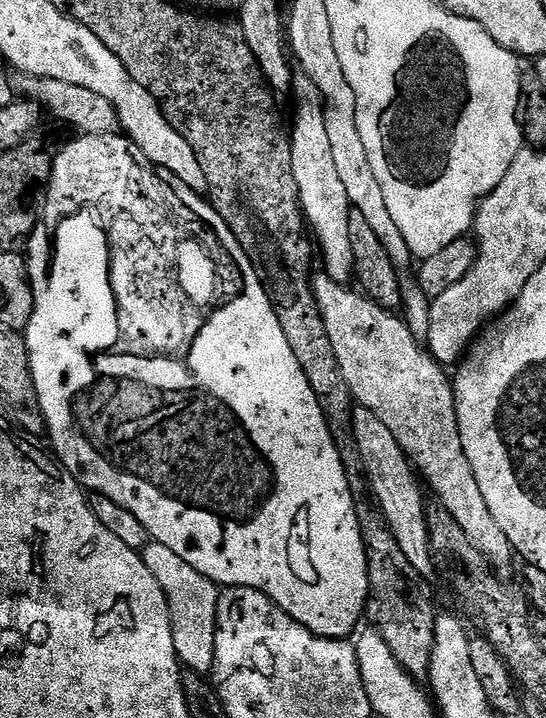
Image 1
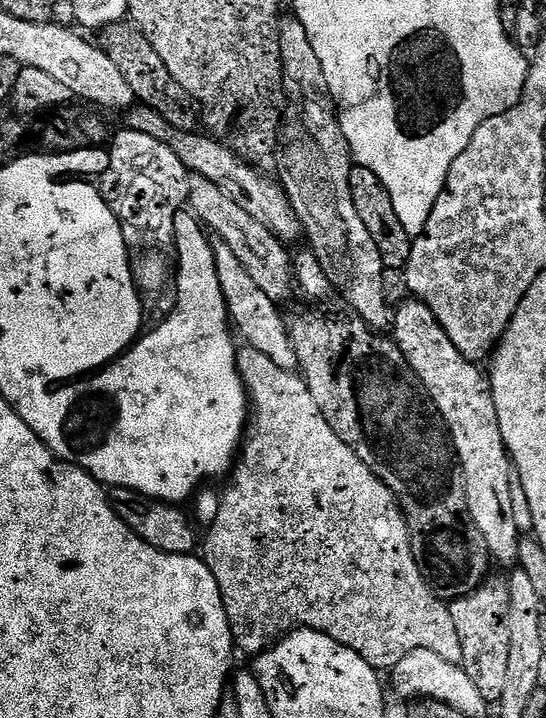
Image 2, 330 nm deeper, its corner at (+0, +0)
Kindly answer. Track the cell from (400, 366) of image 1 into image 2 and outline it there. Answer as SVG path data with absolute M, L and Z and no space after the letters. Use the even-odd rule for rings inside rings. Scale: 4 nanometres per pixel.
M201 176L188 177L187 207L209 233L215 234L219 240L226 242L226 246L230 246L234 258L242 262L246 274L254 278L258 290L262 290L266 298L277 302L283 302L287 298L288 291L294 288L294 260L291 255L288 257L288 252L284 249L287 247L270 230L266 230L262 222L254 222L254 218L250 218L250 214L242 210L242 206L226 198L226 194L222 194L222 190L214 186L214 182Z

